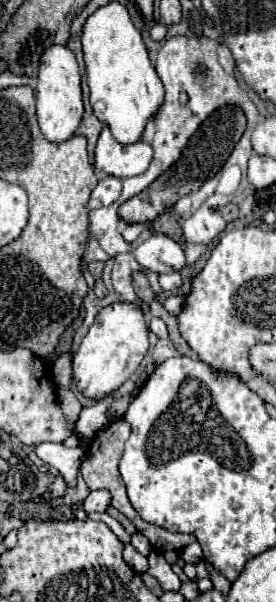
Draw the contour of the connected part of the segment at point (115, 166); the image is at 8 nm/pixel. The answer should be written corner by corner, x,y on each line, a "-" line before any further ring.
107,126
103,128
95,148
95,168
117,178
143,174
151,164
151,158
153,158
151,144
139,140
135,144
123,146
113,138

